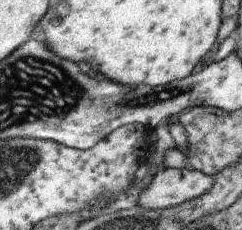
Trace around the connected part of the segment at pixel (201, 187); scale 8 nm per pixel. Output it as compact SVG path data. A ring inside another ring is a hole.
M163 168L152 175L146 188L138 194L136 207L148 211L164 211L165 208L205 193L212 181L213 176L194 169Z

